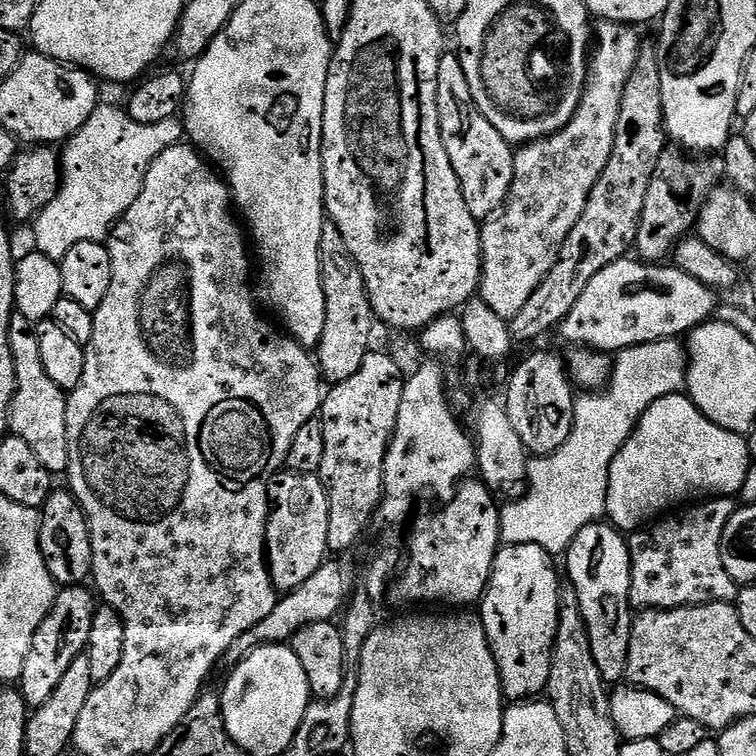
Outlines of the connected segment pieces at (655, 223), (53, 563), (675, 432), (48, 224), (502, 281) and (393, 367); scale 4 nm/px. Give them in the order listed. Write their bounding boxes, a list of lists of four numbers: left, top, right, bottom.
[[634,147,723,262],[40,490,92,586],[605,395,754,534],[34,102,185,262],[478,20,642,320],[318,350,406,554]]

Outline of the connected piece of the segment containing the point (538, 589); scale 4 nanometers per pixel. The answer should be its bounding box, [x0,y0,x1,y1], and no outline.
[478,544,562,702]

